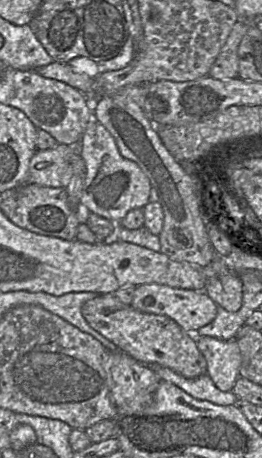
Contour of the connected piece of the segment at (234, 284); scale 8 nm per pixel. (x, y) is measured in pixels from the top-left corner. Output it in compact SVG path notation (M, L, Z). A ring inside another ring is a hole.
M239 274L214 276L206 280L206 294L228 312L237 312L243 301L243 283Z

